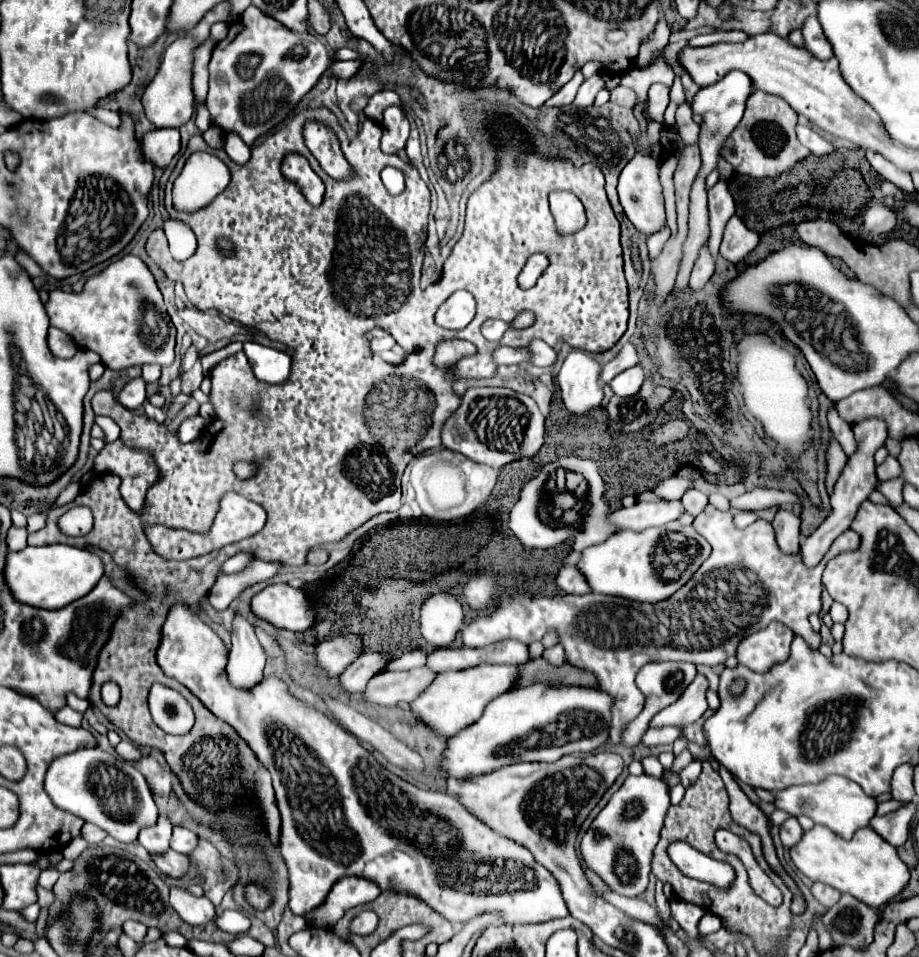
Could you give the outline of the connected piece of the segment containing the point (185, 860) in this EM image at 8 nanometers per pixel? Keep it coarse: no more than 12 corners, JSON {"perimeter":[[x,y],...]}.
{"perimeter":[[177,851],[151,855],[153,863],[169,877],[183,877],[189,857]]}

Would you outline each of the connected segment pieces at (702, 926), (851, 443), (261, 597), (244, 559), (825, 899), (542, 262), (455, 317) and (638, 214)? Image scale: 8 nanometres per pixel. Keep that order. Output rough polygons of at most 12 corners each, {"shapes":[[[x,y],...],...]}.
{"shapes":[[[713,913],[701,917],[700,935],[721,929],[721,919]],[[835,407],[827,411],[829,427],[847,455],[857,451],[851,425]],[[291,585],[253,597],[257,617],[277,629],[307,631],[315,607]],[[239,553],[225,561],[223,573],[243,571],[253,555]],[[813,883],[811,893],[825,907],[833,907],[841,893],[823,883]],[[541,253],[527,259],[521,275],[521,289],[533,287],[549,261]],[[455,291],[437,311],[435,321],[459,331],[475,315],[475,299]],[[651,155],[619,177],[619,199],[645,235],[665,227],[663,187]]]}

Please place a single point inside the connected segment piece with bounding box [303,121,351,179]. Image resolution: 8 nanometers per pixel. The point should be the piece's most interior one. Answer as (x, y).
(320, 140)

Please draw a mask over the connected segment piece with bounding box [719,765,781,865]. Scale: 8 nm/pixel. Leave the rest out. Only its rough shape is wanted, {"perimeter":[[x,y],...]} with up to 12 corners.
{"perimeter":[[719,765],[731,817],[761,835],[769,865],[781,865],[769,833],[769,817],[747,799]]}

